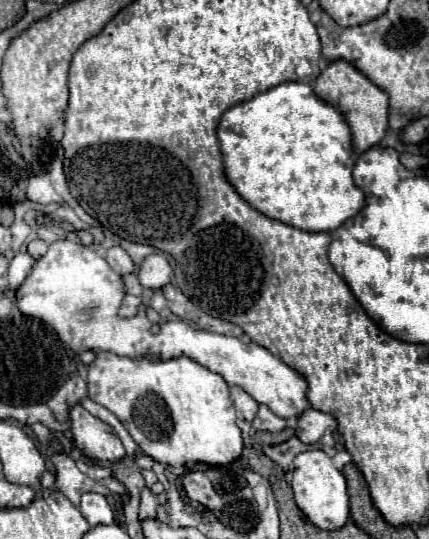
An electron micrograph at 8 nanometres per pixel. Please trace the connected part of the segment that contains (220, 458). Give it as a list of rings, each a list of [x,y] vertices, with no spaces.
[[[98,353],[94,363],[88,367],[88,391],[90,399],[104,405],[114,413],[128,429],[140,449],[152,459],[164,465],[186,465],[186,463],[208,463],[208,465],[230,465],[244,449],[242,435],[236,425],[236,411],[228,393],[226,381],[202,367],[192,359],[126,359],[114,353]]]

